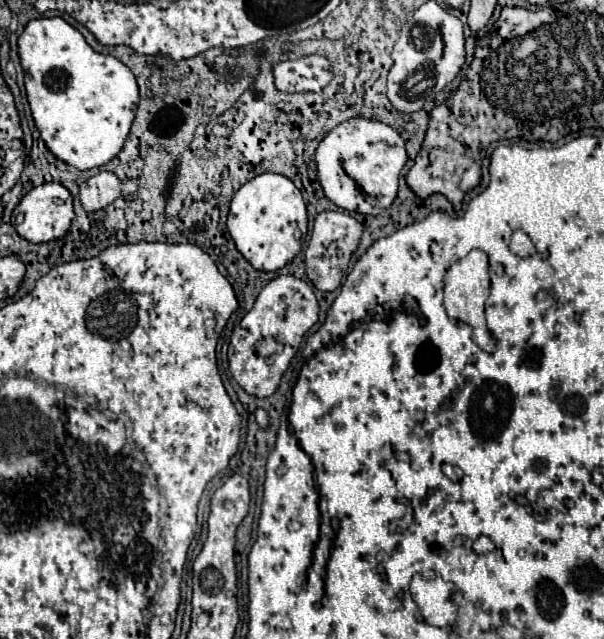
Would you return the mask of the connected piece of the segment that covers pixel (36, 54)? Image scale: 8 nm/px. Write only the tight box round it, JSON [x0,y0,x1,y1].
[18,16,138,170]

